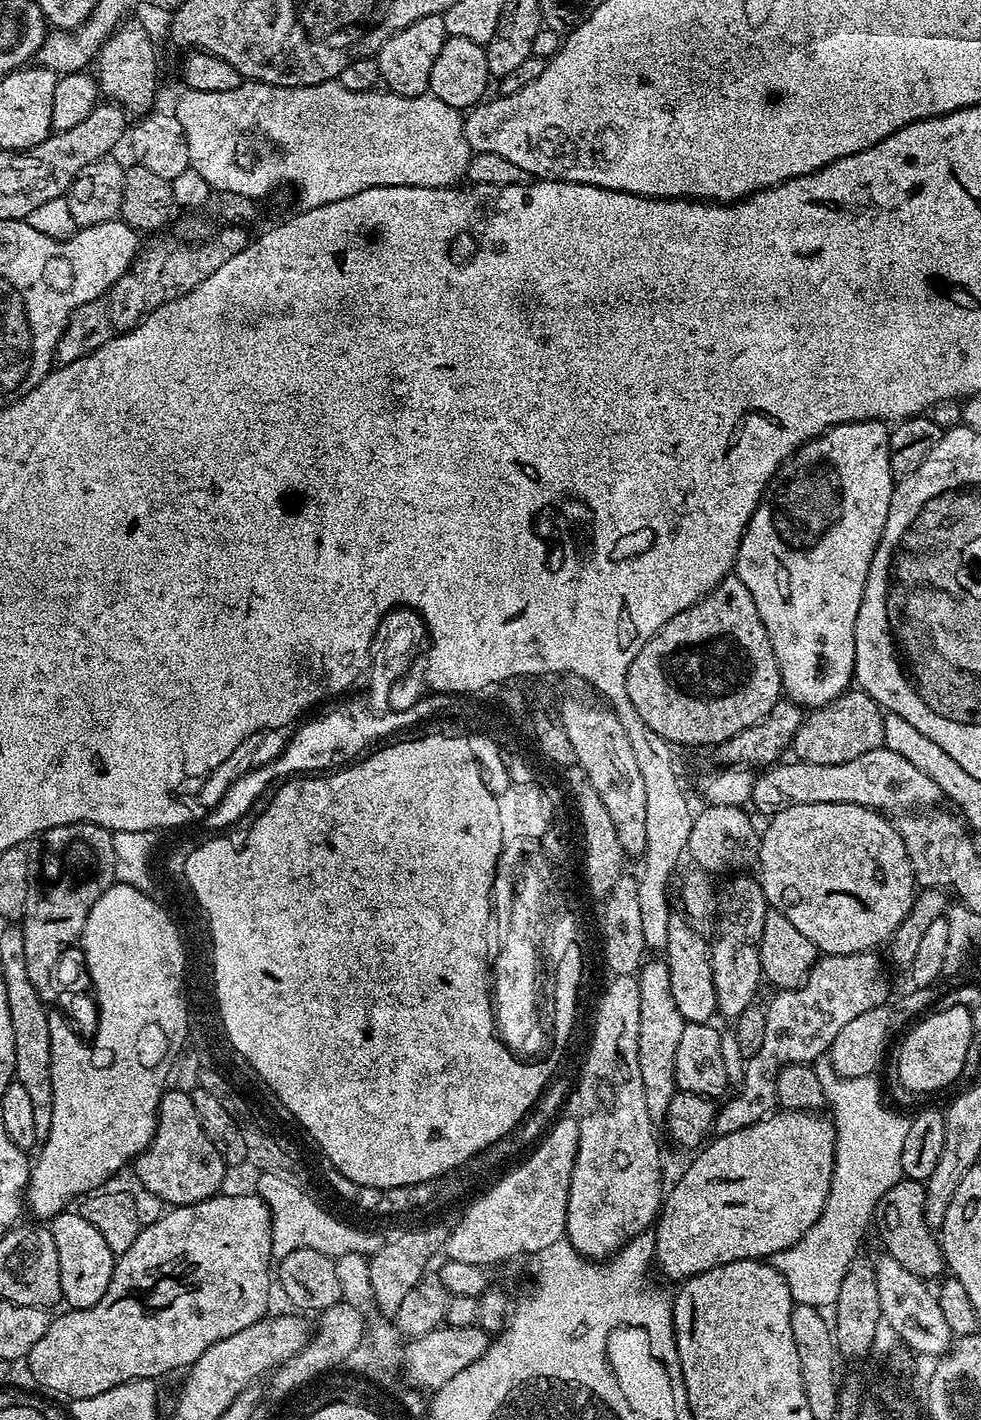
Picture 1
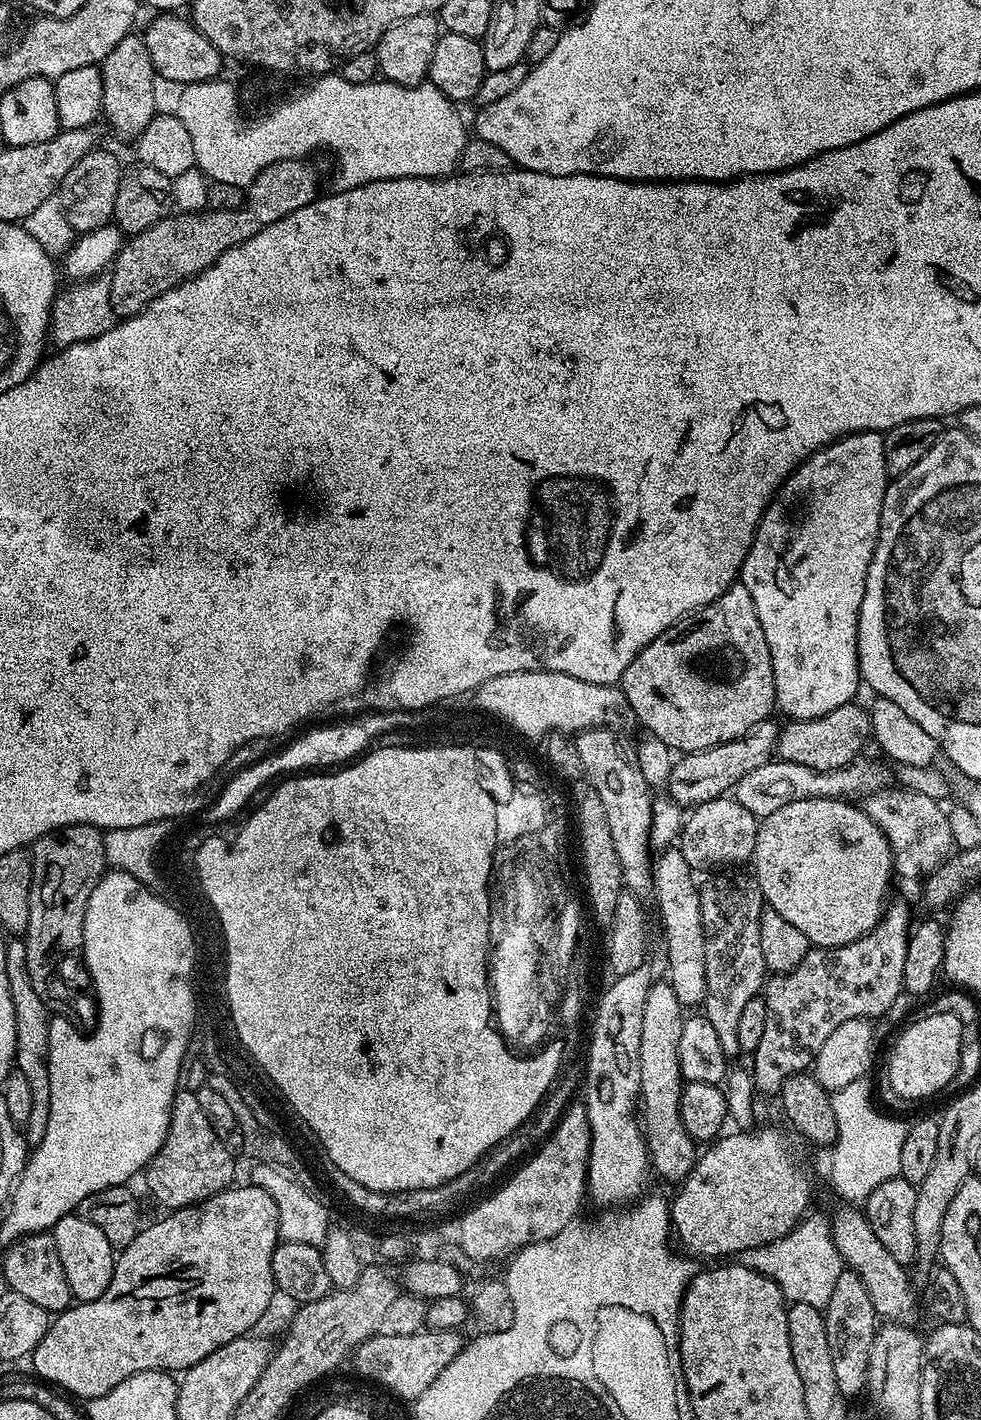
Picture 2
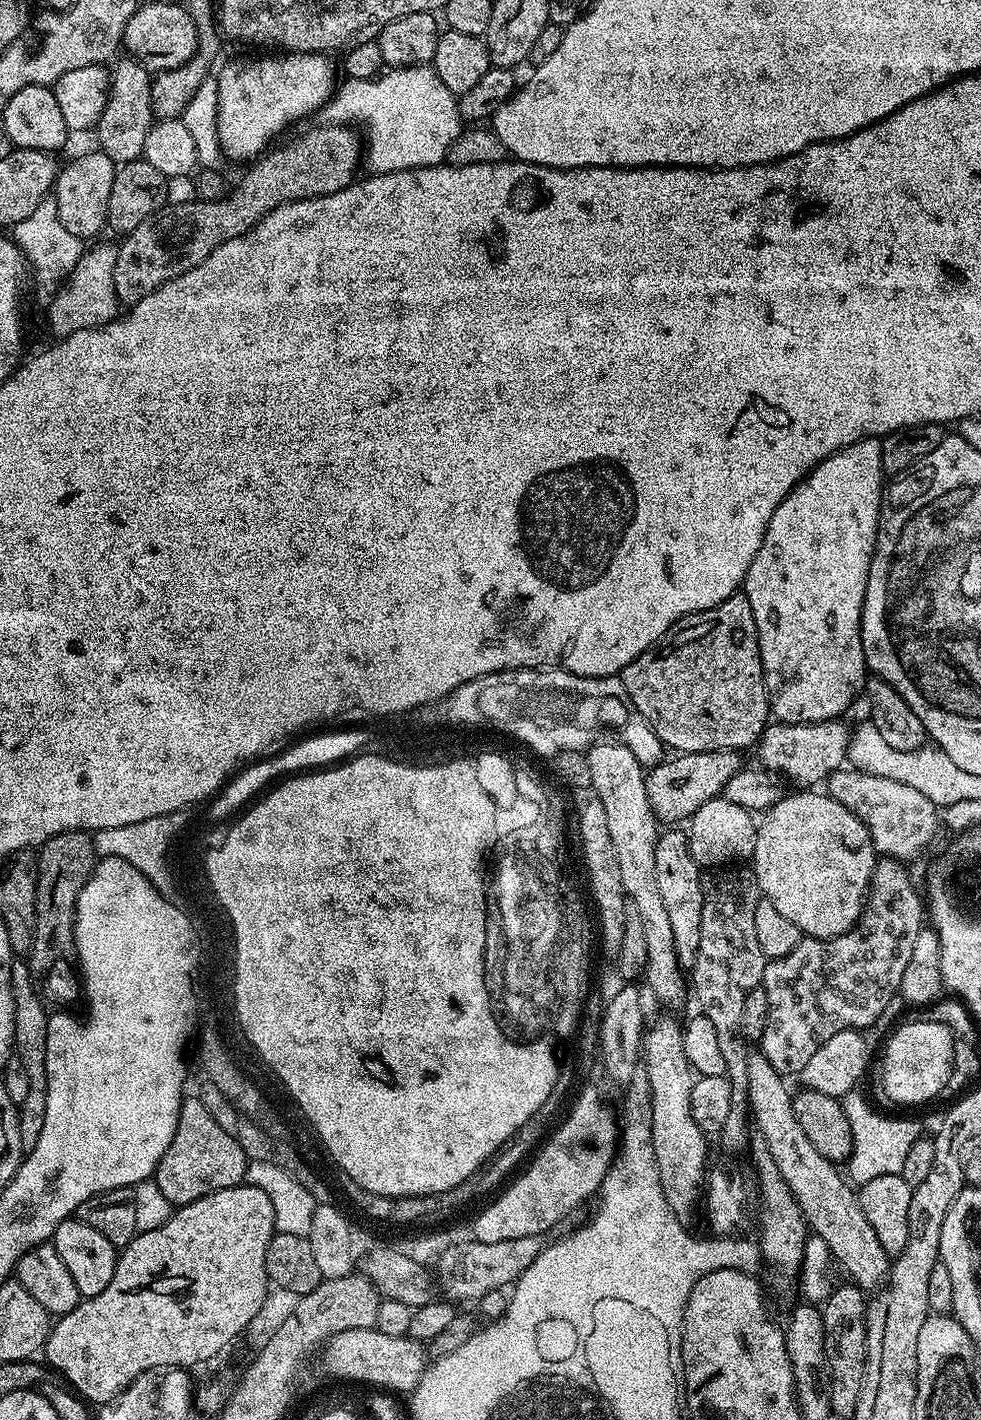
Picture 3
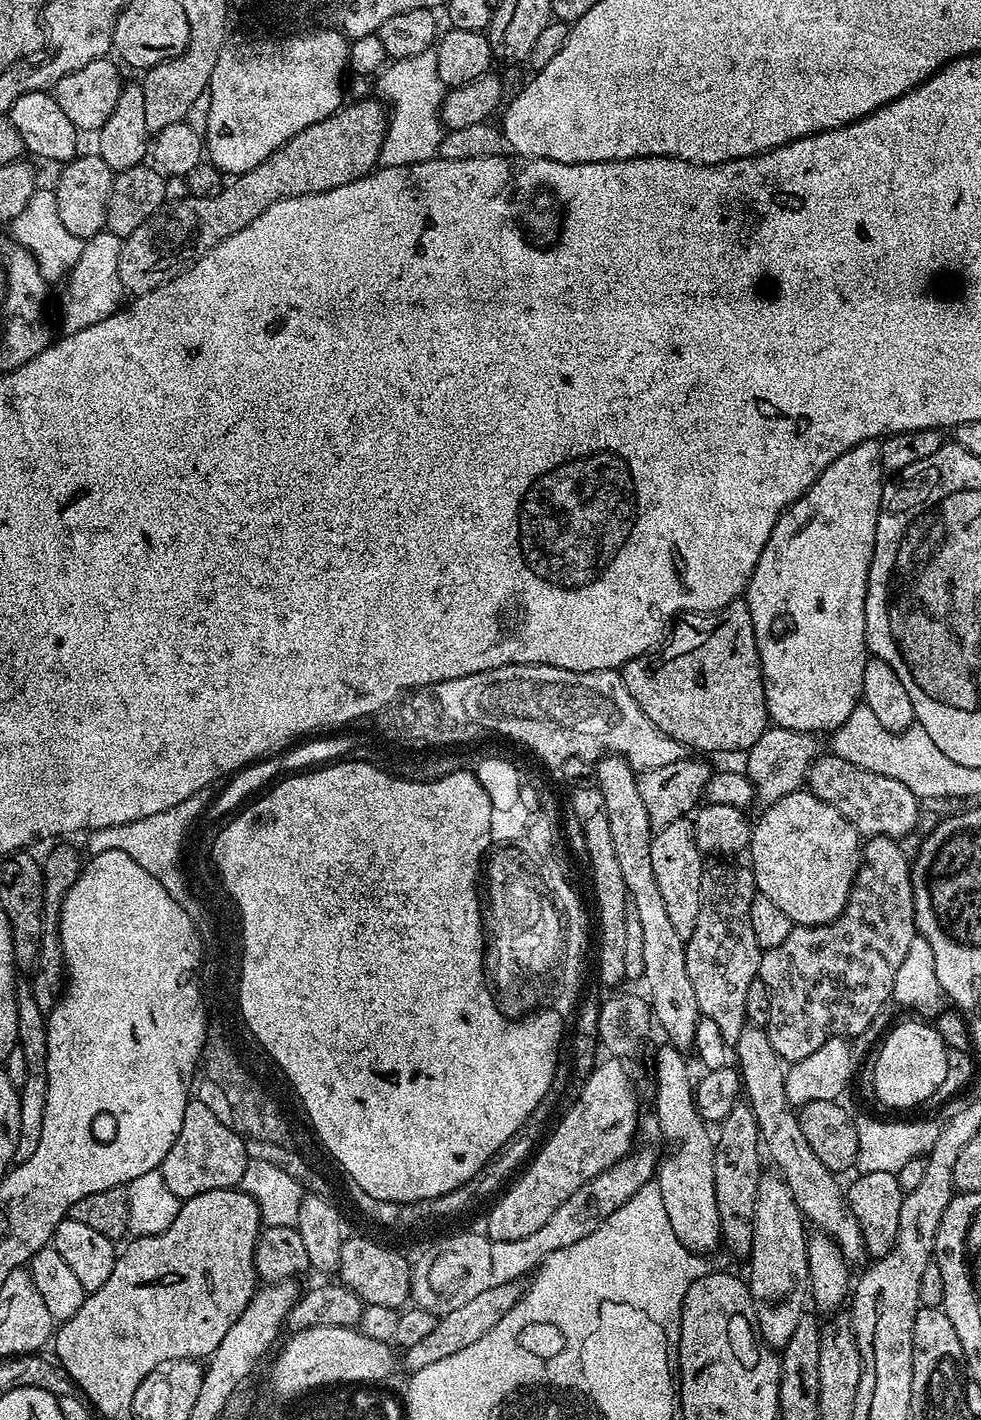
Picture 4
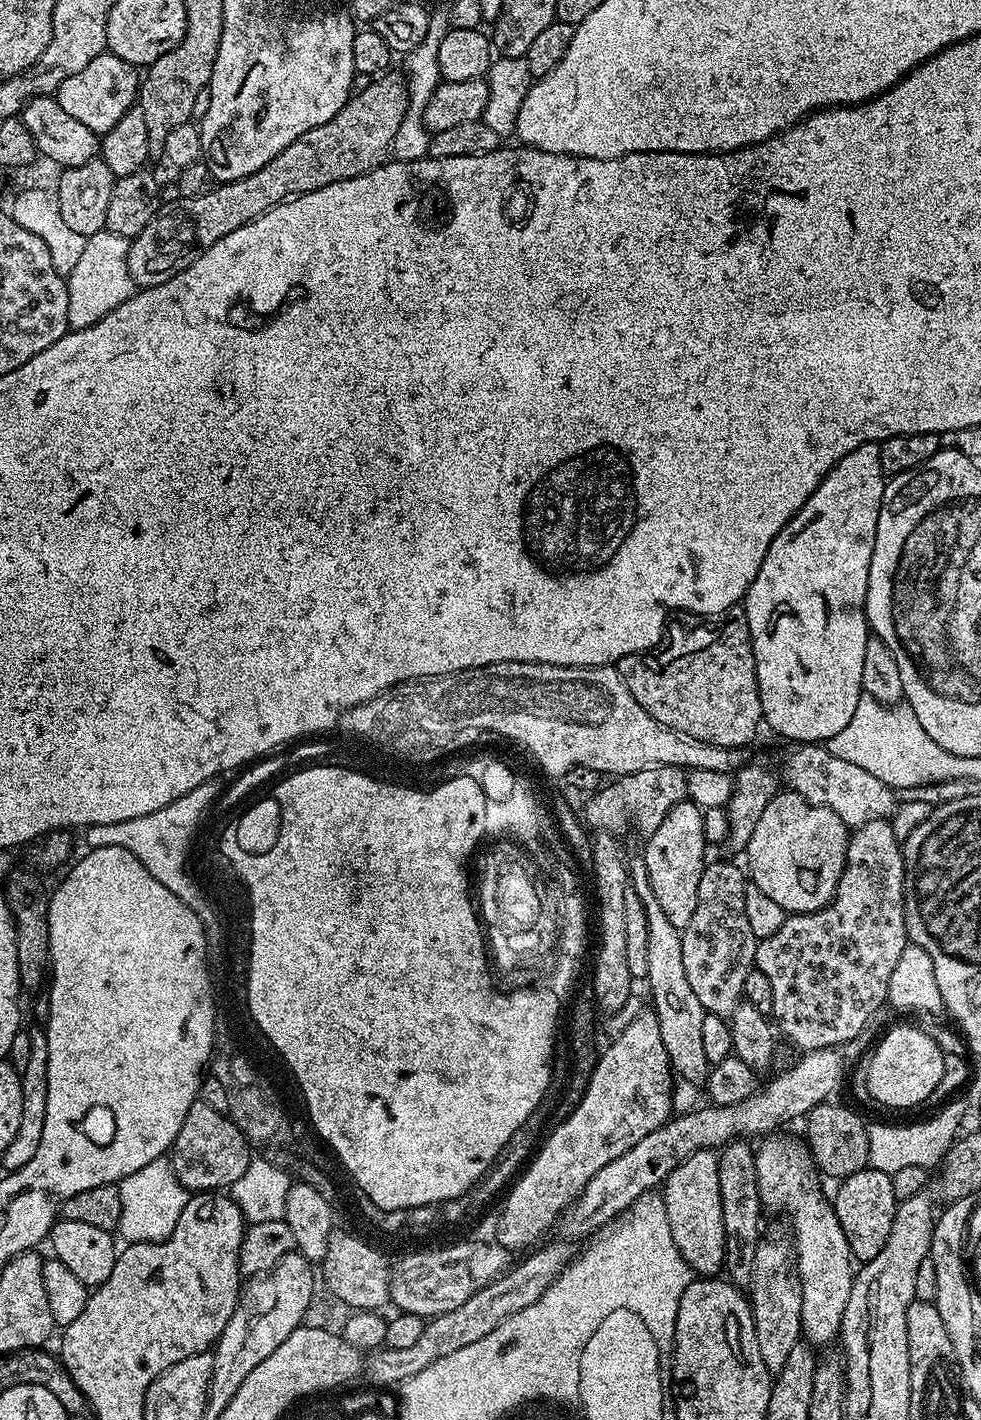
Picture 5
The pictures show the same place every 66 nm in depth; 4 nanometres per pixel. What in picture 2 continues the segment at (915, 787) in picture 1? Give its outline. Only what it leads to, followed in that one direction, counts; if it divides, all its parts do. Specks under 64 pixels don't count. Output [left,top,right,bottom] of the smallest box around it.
[734,758,889,818]

